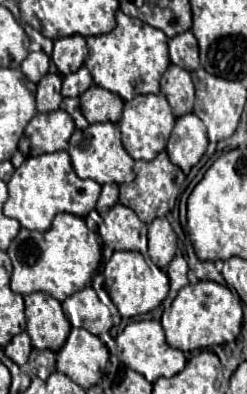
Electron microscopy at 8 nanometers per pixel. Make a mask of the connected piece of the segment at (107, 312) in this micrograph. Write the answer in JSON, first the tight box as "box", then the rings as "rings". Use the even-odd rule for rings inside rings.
{"box":[62,286,121,336],"rings":[[[86,286],[84,290],[80,290],[80,292],[72,294],[70,298],[66,298],[62,302],[62,308],[64,308],[64,314],[70,320],[71,326],[84,328],[84,330],[88,330],[88,332],[92,332],[96,336],[110,332],[110,329],[121,321],[118,310],[106,290],[102,289],[97,292],[92,286]]]}

